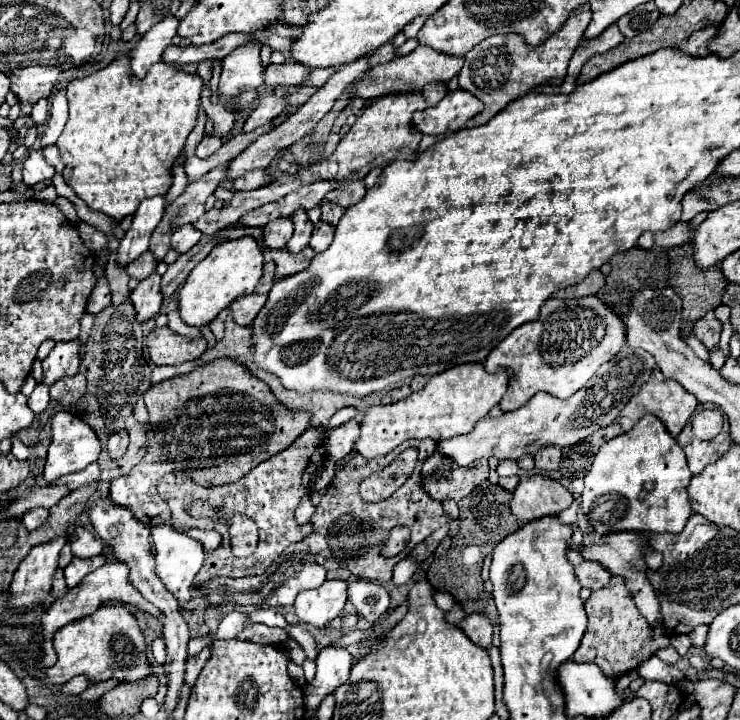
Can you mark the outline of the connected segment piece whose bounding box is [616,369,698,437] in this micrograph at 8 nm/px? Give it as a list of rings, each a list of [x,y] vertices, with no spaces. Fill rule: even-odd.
[[[654,369],[650,381],[640,389],[638,395],[634,395],[634,397],[626,403],[626,407],[622,409],[622,413],[618,415],[616,421],[622,425],[624,431],[630,431],[630,429],[642,419],[642,415],[652,413],[652,415],[656,415],[656,417],[666,425],[666,429],[668,429],[668,433],[670,433],[672,437],[678,437],[680,431],[684,429],[684,425],[688,423],[688,419],[694,415],[696,405],[698,405],[696,397],[694,397],[692,393],[684,391],[682,385],[680,385],[678,381],[674,381],[674,379],[666,379],[666,377],[662,375],[660,369]]]

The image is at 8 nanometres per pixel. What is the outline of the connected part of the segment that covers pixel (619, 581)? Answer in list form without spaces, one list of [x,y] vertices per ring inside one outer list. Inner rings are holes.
[[[612,577],[612,581],[604,589],[592,591],[586,601],[586,615],[588,627],[572,659],[576,663],[598,665],[606,677],[618,679],[626,675],[628,669],[634,669],[642,661],[650,659],[658,649],[670,645],[668,631],[664,627],[652,629],[648,621],[644,621],[638,607],[634,607],[634,597],[630,595],[624,577]]]

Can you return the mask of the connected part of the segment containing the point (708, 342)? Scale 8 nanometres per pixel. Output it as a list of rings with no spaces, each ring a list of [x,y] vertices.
[[[710,311],[710,313],[706,313],[700,321],[694,323],[694,335],[696,335],[708,349],[712,349],[712,347],[718,345],[718,329],[720,329],[720,327],[722,327],[722,325],[716,321],[714,311]]]

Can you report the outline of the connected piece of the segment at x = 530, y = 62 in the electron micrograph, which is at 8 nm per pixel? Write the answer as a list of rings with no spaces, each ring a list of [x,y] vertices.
[[[582,11],[578,15],[568,17],[568,21],[552,33],[548,39],[544,39],[540,45],[532,47],[526,43],[526,39],[518,33],[508,35],[492,35],[484,39],[482,43],[474,45],[464,55],[464,67],[460,71],[460,87],[468,89],[472,95],[476,95],[484,103],[484,111],[474,117],[474,125],[488,123],[496,113],[500,113],[508,103],[522,97],[528,89],[536,85],[560,85],[566,77],[568,61],[572,53],[576,51],[592,13]]]

